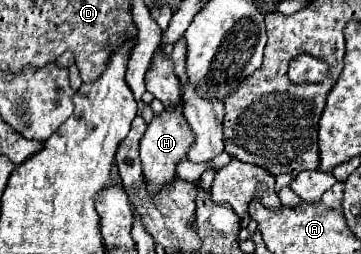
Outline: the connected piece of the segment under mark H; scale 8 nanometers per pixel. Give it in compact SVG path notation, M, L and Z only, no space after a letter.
M165 107L159 115L153 117L153 121L147 125L147 131L141 139L141 149L139 149L149 193L157 193L167 183L171 183L171 179L175 177L177 163L187 157L187 149L193 145L193 139L195 135L191 133L191 127L187 125L179 107Z

